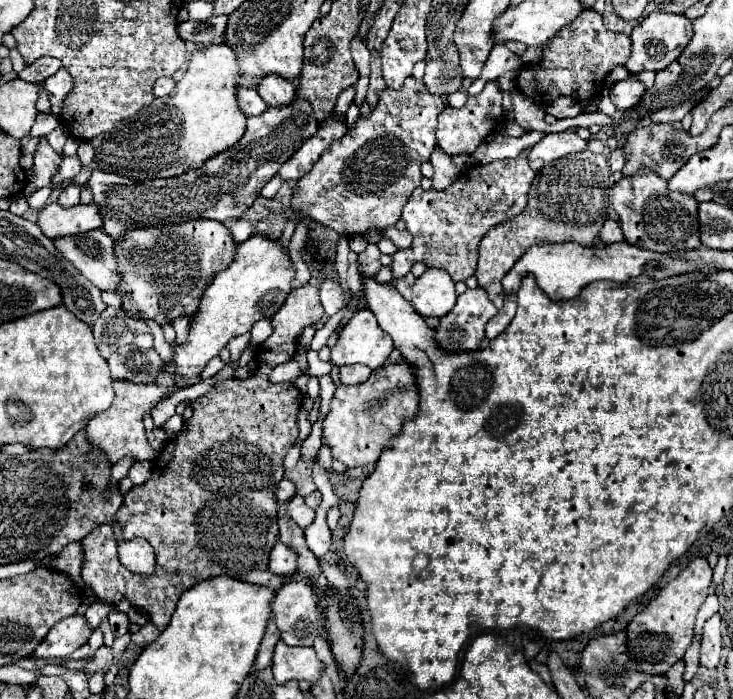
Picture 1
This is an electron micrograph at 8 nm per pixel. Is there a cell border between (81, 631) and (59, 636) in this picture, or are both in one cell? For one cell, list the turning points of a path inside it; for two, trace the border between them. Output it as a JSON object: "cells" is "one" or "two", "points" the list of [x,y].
{"cells":"one","points":[[70,633]]}

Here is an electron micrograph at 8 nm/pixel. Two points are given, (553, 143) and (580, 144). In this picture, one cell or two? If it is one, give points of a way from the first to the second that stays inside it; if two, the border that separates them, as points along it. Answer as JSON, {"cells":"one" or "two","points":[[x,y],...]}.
{"cells":"one","points":[[566,145]]}

